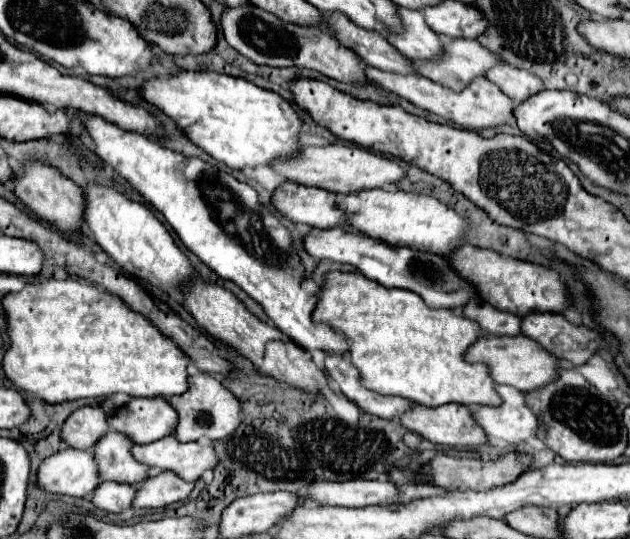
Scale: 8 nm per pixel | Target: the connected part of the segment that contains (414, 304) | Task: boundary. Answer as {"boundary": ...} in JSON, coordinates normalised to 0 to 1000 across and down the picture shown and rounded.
{"boundary":[[[524,505],[517,512],[517,531],[505,553],[508,557],[498,575],[498,594],[540,612],[556,631],[556,668],[571,686],[581,720],[590,720],[603,731],[638,735],[679,757],[714,746],[746,757],[794,753],[794,735],[787,731],[775,679],[740,668],[743,646],[756,638],[768,620],[756,597],[737,590],[727,575],[679,571],[663,545],[635,534],[610,534],[600,523],[578,516],[571,505]]]}

